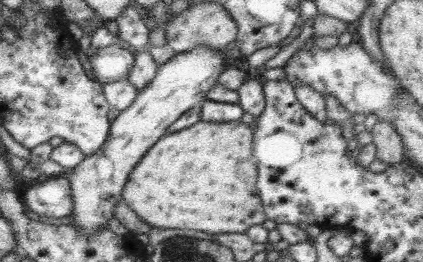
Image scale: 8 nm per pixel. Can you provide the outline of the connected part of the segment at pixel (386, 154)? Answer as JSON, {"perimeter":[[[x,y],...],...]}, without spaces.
{"perimeter":[[[379,120],[372,128],[371,133],[374,136],[373,145],[376,146],[376,159],[391,166],[405,160],[402,136],[396,133],[391,122]]]}

